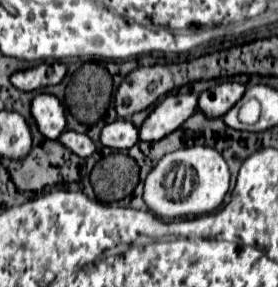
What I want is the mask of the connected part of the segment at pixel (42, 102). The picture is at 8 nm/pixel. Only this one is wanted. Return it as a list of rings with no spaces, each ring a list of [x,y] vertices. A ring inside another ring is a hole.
[[[48,93],[34,95],[30,111],[38,125],[38,131],[46,139],[58,139],[62,135],[62,131],[66,129],[64,107],[54,95],[48,95]]]

